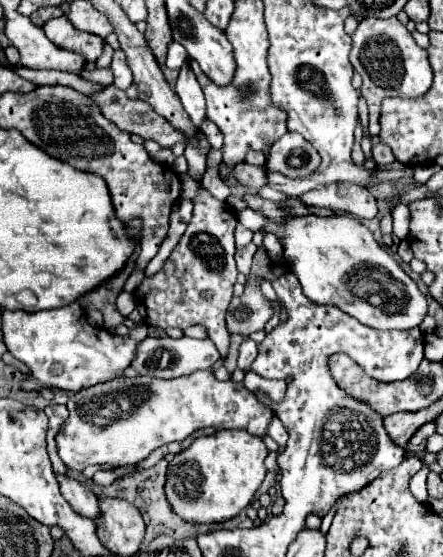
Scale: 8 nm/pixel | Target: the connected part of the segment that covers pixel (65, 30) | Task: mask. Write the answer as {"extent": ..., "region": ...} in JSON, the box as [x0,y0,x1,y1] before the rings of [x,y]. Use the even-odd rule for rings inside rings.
{"extent":[43,17,103,61],"region":[[[57,17],[53,21],[47,21],[43,25],[43,31],[57,47],[81,53],[87,61],[99,59],[99,55],[103,51],[103,39],[101,37],[77,31],[65,17]]]}

